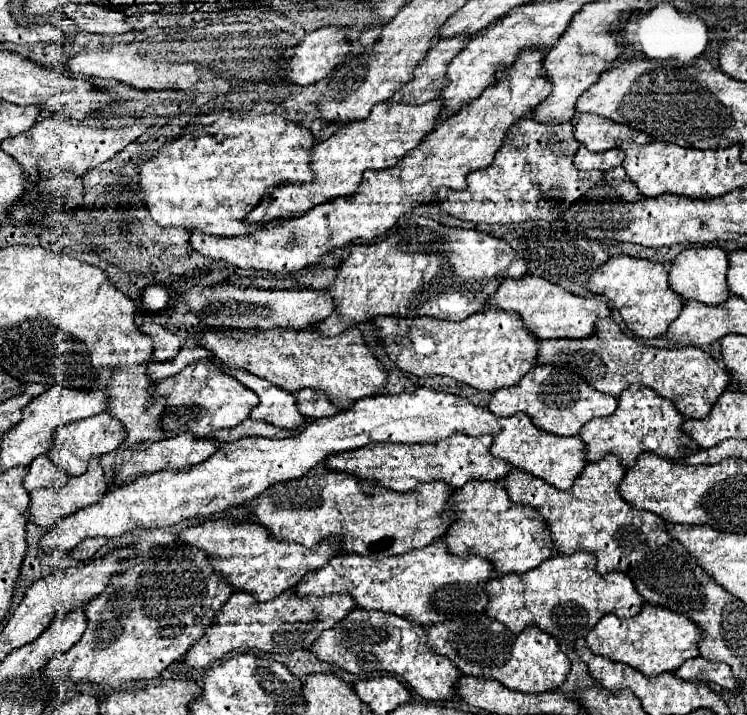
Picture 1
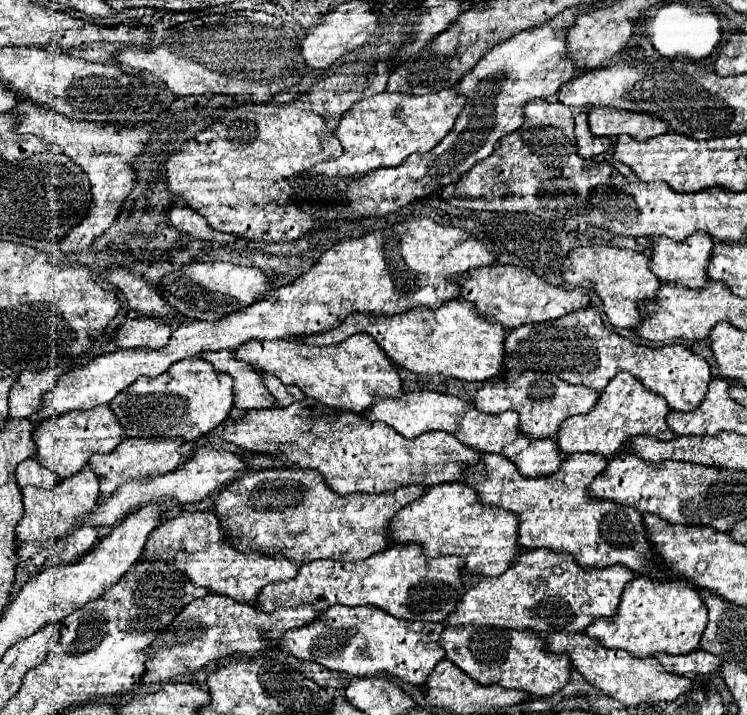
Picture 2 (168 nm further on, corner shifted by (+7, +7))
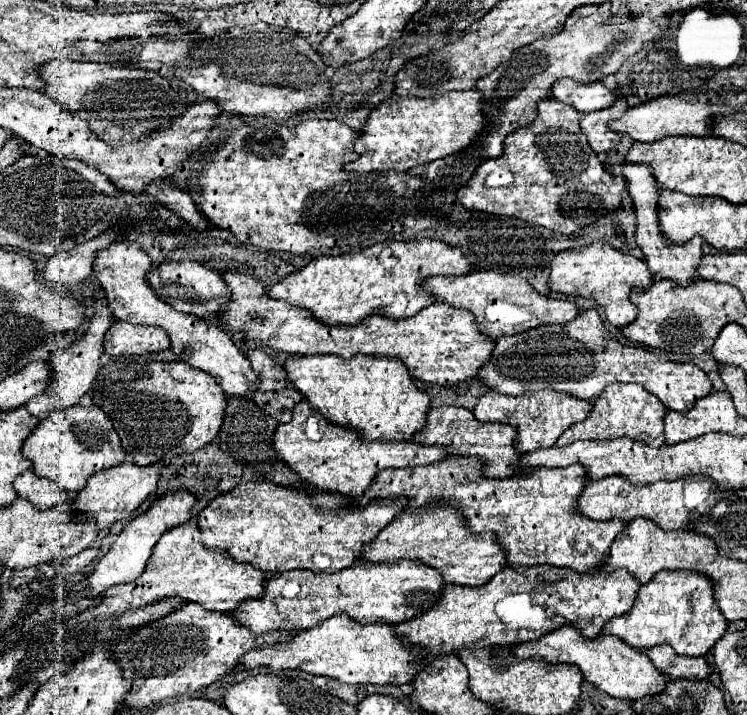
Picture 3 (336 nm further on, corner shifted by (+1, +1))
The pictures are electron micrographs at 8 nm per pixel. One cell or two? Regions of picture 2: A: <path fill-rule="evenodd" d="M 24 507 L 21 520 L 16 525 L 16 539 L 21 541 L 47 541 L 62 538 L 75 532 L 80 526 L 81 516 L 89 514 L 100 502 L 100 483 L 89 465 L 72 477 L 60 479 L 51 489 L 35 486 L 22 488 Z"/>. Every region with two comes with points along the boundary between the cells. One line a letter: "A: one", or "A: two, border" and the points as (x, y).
A: one

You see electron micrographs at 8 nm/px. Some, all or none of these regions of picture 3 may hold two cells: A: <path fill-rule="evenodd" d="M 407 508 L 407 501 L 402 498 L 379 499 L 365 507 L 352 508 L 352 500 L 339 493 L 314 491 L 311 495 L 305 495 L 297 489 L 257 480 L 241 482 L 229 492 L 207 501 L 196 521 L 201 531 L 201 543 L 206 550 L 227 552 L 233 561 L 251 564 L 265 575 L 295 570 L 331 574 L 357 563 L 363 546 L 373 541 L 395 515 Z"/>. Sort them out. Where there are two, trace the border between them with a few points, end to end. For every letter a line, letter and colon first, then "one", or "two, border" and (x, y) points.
A: one

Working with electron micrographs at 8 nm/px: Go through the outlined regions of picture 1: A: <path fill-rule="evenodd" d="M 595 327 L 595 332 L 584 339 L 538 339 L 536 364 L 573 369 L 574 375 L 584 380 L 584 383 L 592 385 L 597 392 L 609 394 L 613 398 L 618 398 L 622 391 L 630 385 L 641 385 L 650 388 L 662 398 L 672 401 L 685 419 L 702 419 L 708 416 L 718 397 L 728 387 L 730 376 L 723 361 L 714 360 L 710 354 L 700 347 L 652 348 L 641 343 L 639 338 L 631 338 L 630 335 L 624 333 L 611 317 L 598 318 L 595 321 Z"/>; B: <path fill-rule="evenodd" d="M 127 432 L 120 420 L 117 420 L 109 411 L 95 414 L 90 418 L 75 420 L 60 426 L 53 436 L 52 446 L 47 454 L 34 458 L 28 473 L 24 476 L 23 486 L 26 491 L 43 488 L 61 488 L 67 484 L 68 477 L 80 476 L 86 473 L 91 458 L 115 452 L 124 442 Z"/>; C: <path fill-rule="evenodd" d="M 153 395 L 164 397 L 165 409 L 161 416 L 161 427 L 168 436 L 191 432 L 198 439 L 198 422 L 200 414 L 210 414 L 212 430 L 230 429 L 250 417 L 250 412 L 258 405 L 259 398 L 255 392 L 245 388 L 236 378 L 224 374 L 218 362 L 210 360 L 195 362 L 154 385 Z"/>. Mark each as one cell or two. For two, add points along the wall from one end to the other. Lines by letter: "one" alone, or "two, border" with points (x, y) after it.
A: one
B: two, border (47, 454), (57, 466), (69, 476)
C: one

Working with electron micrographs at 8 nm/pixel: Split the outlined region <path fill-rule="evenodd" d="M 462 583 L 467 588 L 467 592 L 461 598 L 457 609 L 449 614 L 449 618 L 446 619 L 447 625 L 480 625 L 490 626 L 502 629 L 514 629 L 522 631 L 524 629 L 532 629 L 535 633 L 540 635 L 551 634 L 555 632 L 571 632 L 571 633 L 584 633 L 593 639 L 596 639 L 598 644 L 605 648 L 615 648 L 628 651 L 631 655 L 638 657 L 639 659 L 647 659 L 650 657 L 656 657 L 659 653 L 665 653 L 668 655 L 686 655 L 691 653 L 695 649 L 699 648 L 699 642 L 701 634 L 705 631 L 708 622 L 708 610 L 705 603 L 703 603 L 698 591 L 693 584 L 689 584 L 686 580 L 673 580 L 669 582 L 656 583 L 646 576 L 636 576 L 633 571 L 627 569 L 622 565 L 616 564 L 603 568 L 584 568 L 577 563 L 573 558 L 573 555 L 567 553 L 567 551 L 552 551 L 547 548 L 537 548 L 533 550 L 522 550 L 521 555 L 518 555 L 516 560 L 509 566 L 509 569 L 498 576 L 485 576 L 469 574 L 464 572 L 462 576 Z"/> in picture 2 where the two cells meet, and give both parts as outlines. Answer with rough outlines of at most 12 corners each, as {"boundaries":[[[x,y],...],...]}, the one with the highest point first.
{"boundaries":[[[523,549],[464,572],[445,623],[543,636],[617,612],[635,573]],[[636,576],[585,635],[639,659],[699,648],[707,606]]]}

